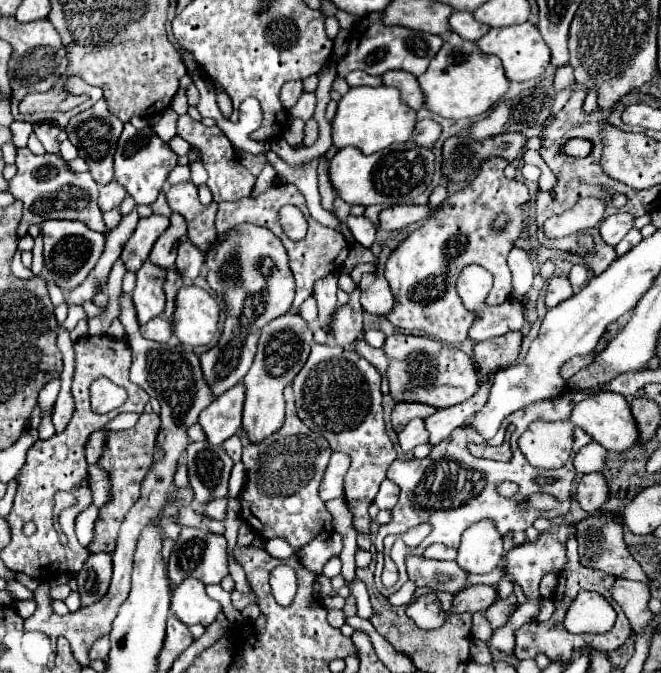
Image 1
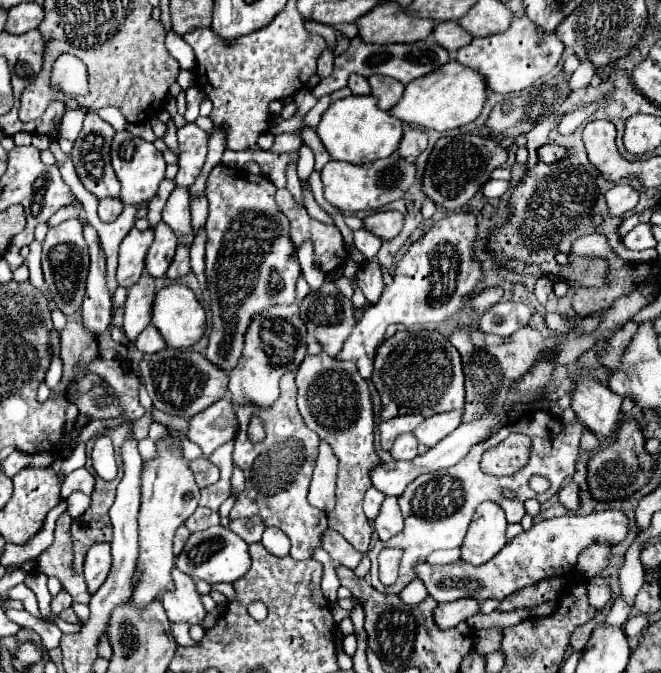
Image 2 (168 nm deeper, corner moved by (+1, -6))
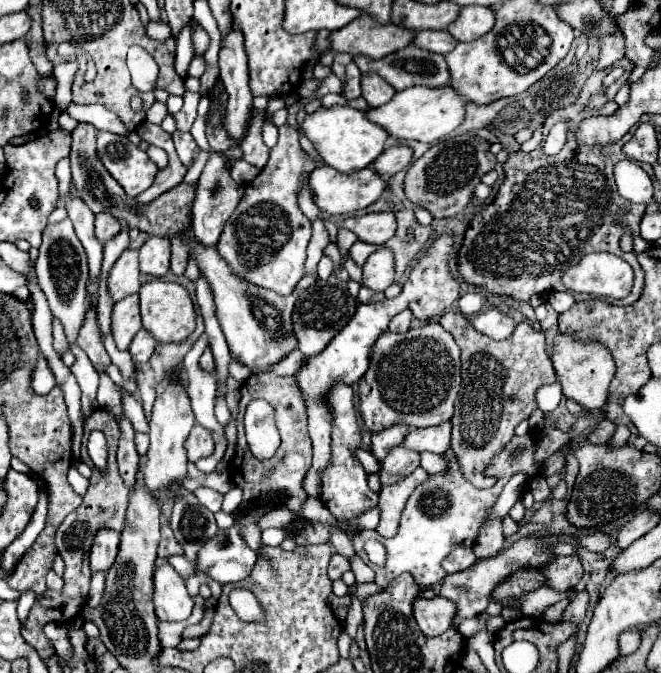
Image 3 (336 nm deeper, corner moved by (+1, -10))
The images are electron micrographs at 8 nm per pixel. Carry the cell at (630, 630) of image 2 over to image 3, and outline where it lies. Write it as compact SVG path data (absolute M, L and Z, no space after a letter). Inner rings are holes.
M622 632L620 634L620 654L630 654L640 646L640 632Z

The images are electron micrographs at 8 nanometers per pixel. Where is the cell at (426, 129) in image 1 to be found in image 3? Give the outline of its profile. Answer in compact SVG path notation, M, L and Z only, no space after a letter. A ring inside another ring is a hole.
M398 142L398 144L390 146L388 150L384 150L384 154L380 154L380 156L376 158L374 168L376 168L376 172L378 172L380 176L390 178L390 176L394 176L396 172L400 172L400 170L404 170L404 168L410 166L412 154L414 154L414 152L412 152L404 142Z

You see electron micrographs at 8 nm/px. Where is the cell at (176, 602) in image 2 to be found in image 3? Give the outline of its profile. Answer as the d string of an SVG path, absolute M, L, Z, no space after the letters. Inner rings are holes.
M164 562L154 572L154 606L156 616L162 622L174 622L174 620L186 620L192 614L194 600L188 596L184 580L178 576L178 572Z

